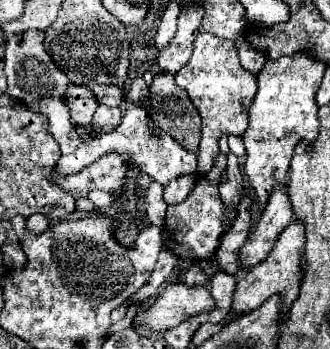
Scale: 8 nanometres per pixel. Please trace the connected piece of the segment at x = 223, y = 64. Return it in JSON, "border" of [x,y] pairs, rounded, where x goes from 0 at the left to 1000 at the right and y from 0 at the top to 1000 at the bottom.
{"border":[[[606,95],[588,117],[576,175],[533,209],[533,238],[570,266],[576,289],[612,335],[612,404],[600,433],[600,496],[624,501],[642,484],[648,450],[661,444],[661,398],[673,387],[733,393],[752,358],[752,301],[776,272],[776,226],[764,209],[733,198],[703,117],[655,112],[648,100]]]}

